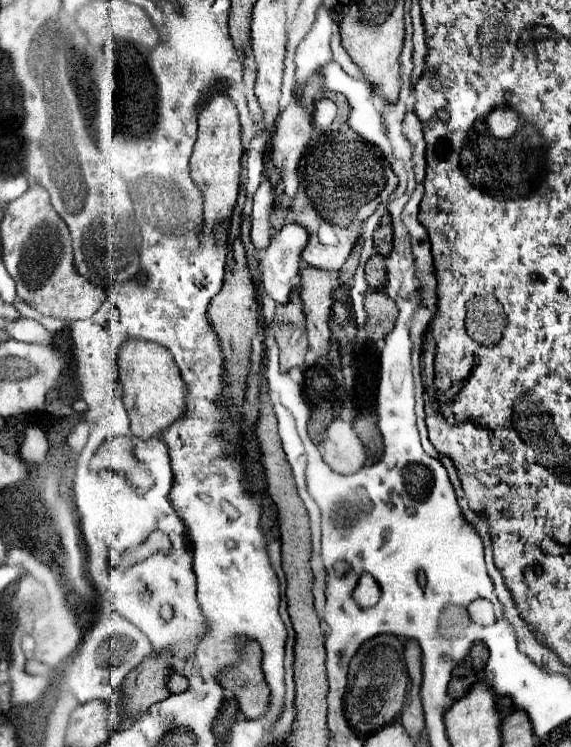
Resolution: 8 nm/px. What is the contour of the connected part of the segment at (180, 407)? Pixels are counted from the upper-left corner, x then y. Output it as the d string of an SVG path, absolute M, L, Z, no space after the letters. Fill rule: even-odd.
M128 339L120 345L118 377L124 391L124 407L130 417L130 429L138 437L154 437L184 415L184 383L174 357L166 347L146 339Z

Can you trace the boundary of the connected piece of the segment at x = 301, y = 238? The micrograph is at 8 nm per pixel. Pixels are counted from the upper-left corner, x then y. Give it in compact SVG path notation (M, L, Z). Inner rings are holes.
M290 223L272 235L266 249L258 253L260 287L276 303L286 305L288 293L298 277L300 253L308 243L308 233L302 225Z

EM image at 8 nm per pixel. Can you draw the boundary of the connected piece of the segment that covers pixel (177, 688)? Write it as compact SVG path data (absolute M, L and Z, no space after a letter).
M170 673L168 681L166 681L166 687L168 687L170 693L180 693L180 691L184 691L184 689L188 687L188 683L186 683L186 679L184 679L182 675L178 675L178 673Z

